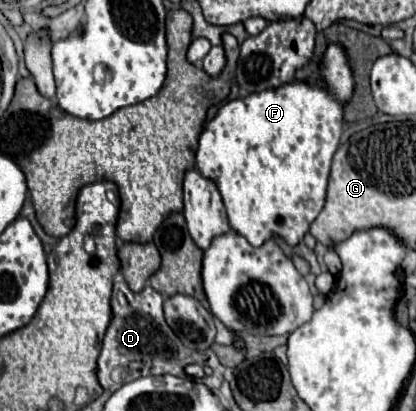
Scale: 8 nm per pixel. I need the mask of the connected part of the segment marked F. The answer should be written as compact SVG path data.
M331 44L327 48L321 74L329 90L293 82L285 84L285 88L265 90L261 94L223 104L219 114L207 122L199 138L195 164L197 170L215 182L223 198L231 228L245 236L247 242L255 248L273 238L281 238L285 244L297 246L325 206L331 162L343 128L343 106L353 94L353 74L341 46Z

